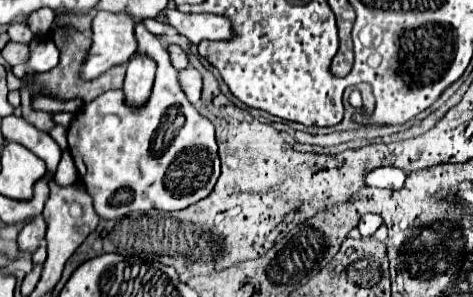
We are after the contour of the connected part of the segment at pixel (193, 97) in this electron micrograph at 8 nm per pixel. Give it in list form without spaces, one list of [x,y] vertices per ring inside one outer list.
[[[189,66],[189,68],[181,70],[179,76],[181,76],[181,88],[183,88],[183,92],[185,92],[187,98],[195,104],[195,102],[201,98],[201,90],[203,90],[201,74],[199,74],[193,66]]]

